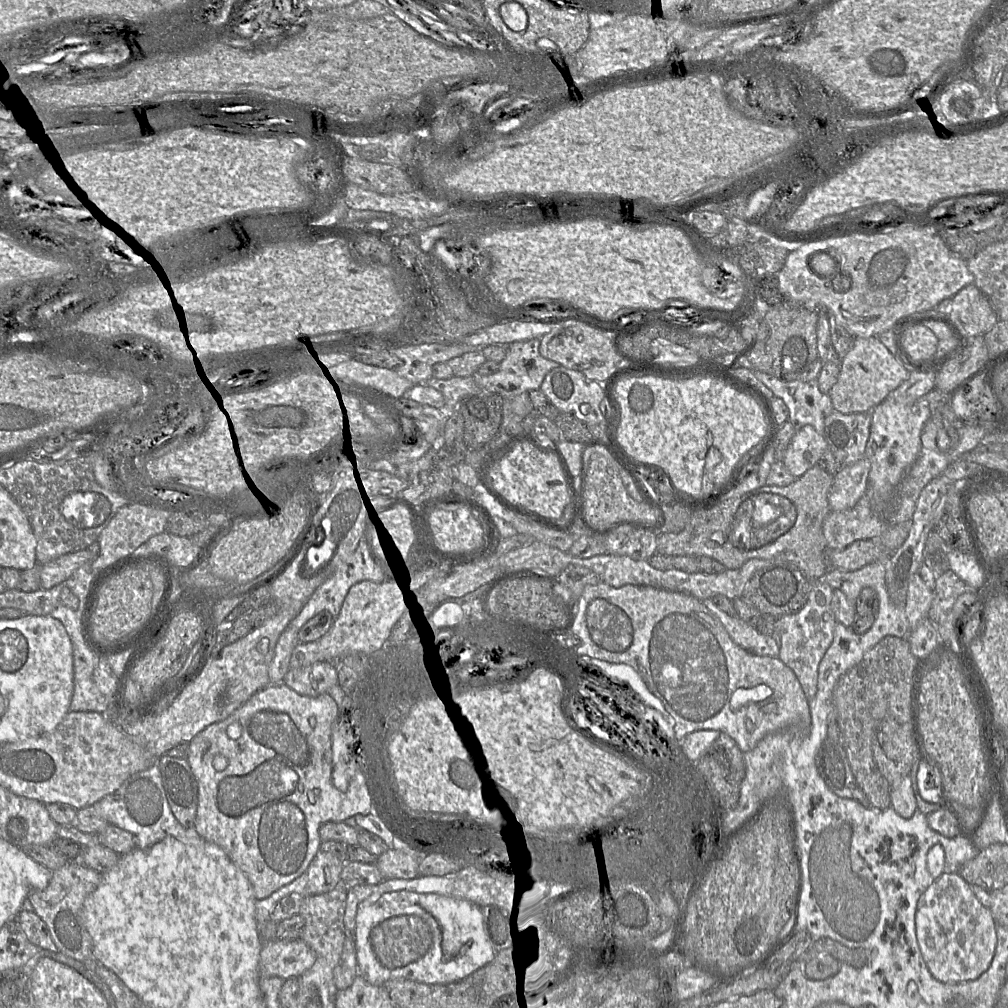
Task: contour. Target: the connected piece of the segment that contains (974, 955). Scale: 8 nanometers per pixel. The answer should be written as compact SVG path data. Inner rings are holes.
M959 873L941 875L920 897L915 914L916 936L932 975L944 983L974 980L990 966L997 946L997 923Z

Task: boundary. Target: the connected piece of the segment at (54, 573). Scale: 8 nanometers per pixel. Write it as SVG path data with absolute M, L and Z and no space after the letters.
M94 542L84 550L64 554L43 565L38 565L41 587L50 589L63 584L77 569L89 566L98 555L98 551L98 545Z

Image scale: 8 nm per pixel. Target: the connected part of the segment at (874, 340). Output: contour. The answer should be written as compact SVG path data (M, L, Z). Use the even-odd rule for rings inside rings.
M879 337L857 338L841 357L838 379L829 397L834 409L842 413L870 412L905 382L909 375L910 371L881 343Z

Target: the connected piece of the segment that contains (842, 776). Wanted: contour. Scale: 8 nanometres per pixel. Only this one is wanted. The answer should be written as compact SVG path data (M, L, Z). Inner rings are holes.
M841 732L840 737L824 740L818 750L816 764L824 782L836 795L854 800L864 807L871 807L852 773Z

